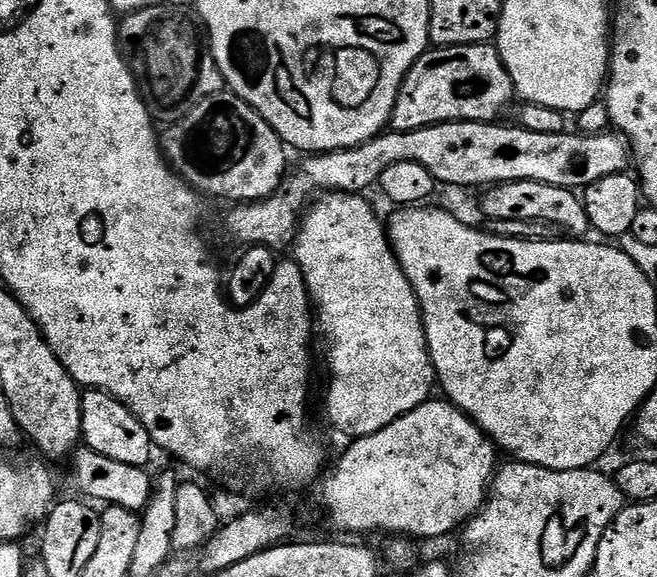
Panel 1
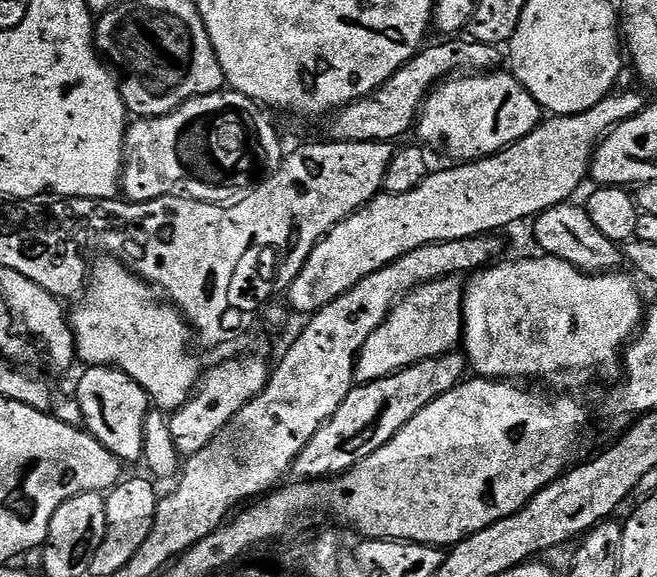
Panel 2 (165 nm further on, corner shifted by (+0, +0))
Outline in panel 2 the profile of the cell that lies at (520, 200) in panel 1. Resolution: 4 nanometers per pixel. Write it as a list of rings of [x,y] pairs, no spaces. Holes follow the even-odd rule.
[[[565,202],[562,204],[550,206],[544,212],[541,212],[539,216],[535,217],[531,221],[530,227],[532,227],[532,236],[540,243],[539,251],[546,256],[553,256],[558,258],[562,262],[566,262],[570,266],[579,268],[580,271],[589,274],[599,274],[615,269],[616,263],[622,260],[622,252],[620,252],[617,245],[610,238],[606,238],[602,234],[602,230],[598,230],[598,226],[594,226],[594,222],[590,222],[590,214],[587,207],[576,205],[576,202]]]

